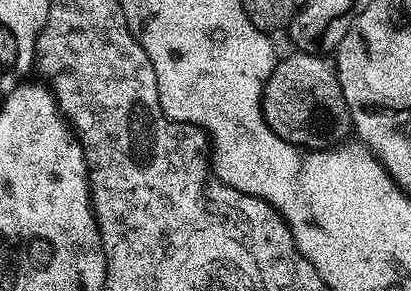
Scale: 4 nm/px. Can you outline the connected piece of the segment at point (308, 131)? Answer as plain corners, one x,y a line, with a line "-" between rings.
292,53
278,61
265,82
261,110
265,113
266,124
280,138
295,146
321,148
344,139
341,137
350,133
351,119
337,79
336,65
319,54

